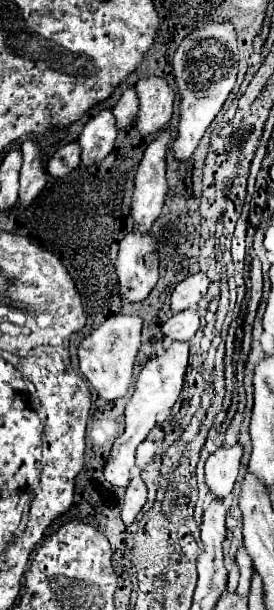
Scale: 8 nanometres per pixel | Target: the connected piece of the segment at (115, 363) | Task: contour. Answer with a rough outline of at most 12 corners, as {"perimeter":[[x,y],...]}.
{"perimeter":[[112,315],[78,347],[104,401],[132,383],[144,321]]}

